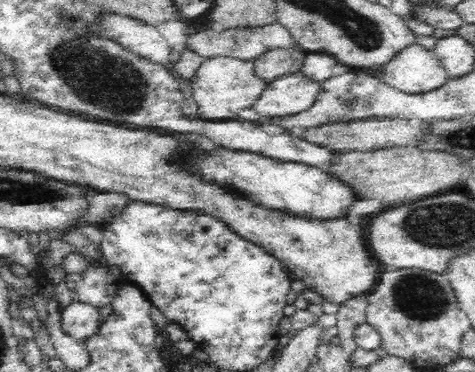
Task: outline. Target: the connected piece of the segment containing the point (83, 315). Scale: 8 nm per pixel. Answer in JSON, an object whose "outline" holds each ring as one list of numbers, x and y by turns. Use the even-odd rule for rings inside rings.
{"outline":[[71,299,60,312,63,331,82,342,93,335,102,324,101,313,92,303]]}

